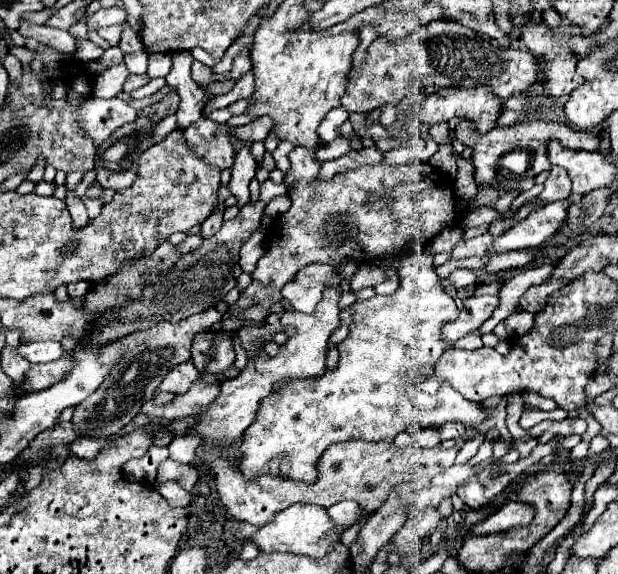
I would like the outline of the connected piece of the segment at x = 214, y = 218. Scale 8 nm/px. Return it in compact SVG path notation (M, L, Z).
M219 206L219 210L213 212L213 214L201 224L201 236L203 236L203 238L211 238L211 236L221 228L221 224L223 224L223 210L225 210L225 206Z

